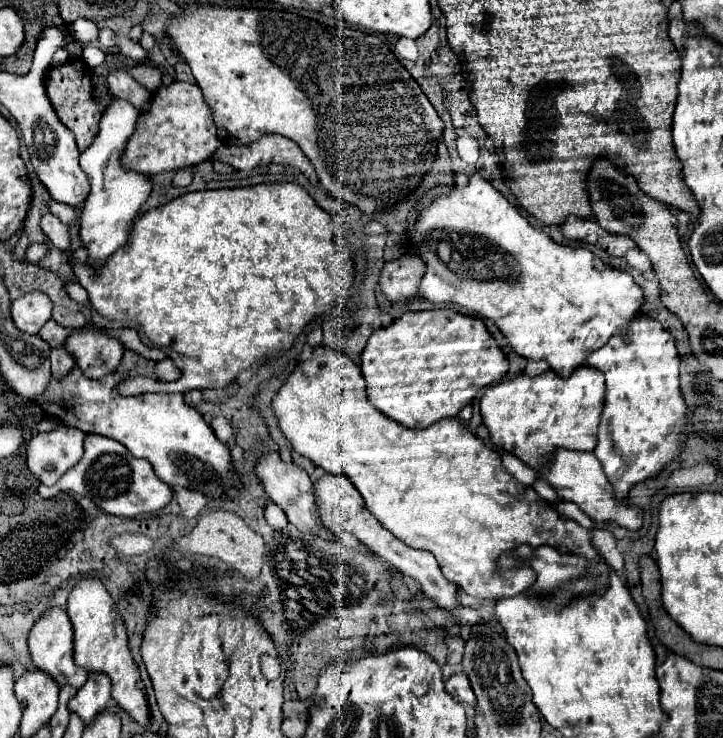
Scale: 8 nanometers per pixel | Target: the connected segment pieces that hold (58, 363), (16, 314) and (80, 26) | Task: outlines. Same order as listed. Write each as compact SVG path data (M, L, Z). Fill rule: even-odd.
M63 345L53 347L53 351L51 351L51 373L53 373L53 377L67 375L73 369L73 365L75 365L75 359L71 357L71 353L65 351Z
M39 291L23 295L11 303L11 315L17 329L29 335L39 333L39 329L51 319L51 311L51 299Z
M77 19L73 23L73 41L75 41L77 47L83 49L87 43L97 41L97 37L99 37L99 27L93 21Z

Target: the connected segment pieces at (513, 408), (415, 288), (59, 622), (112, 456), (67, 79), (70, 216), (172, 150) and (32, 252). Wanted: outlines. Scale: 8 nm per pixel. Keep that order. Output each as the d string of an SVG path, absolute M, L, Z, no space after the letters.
M587 365L575 369L567 379L555 375L553 371L547 371L539 377L517 375L485 389L485 395L481 397L481 417L489 429L491 441L497 447L513 453L531 469L541 473L557 449L595 449L603 395L603 373Z
M407 251L395 261L389 261L381 269L379 285L381 291L387 295L391 301L401 301L401 299L411 299L419 295L419 279L423 277L423 259Z
M61 607L47 609L41 619L37 619L37 623L31 627L29 653L35 667L47 671L59 685L73 685L79 689L87 679L87 671L77 667L73 661L73 625L69 621L69 615Z
M99 435L85 437L83 459L79 461L79 465L71 467L71 471L67 471L59 479L59 485L39 487L39 493L43 497L55 497L61 491L73 491L85 495L105 513L115 517L137 517L141 513L155 513L163 509L173 497L171 487L161 479L157 479L149 461L133 457L127 451L127 447L121 445L119 441L109 437L99 437Z
M79 57L79 59L67 59L63 65L57 65L57 67L49 67L45 71L45 91L47 91L47 97L53 105L59 121L73 131L73 135L77 139L77 147L83 153L97 137L99 119L105 111L105 107L95 103L95 99L93 99L93 83L91 83L89 65Z
M49 201L49 205L51 205L51 213L53 213L55 217L59 217L59 221L65 223L65 225L73 223L75 219L79 219L79 211L73 209L73 207L67 207L67 205L55 203L55 201Z
M175 81L155 93L149 113L141 113L137 129L123 153L123 165L145 175L177 171L207 161L219 145L213 111L207 107L203 91L193 83Z
M35 243L35 245L31 245L31 247L29 247L27 261L29 261L29 263L37 263L37 261L41 261L47 253L49 253L47 243Z

